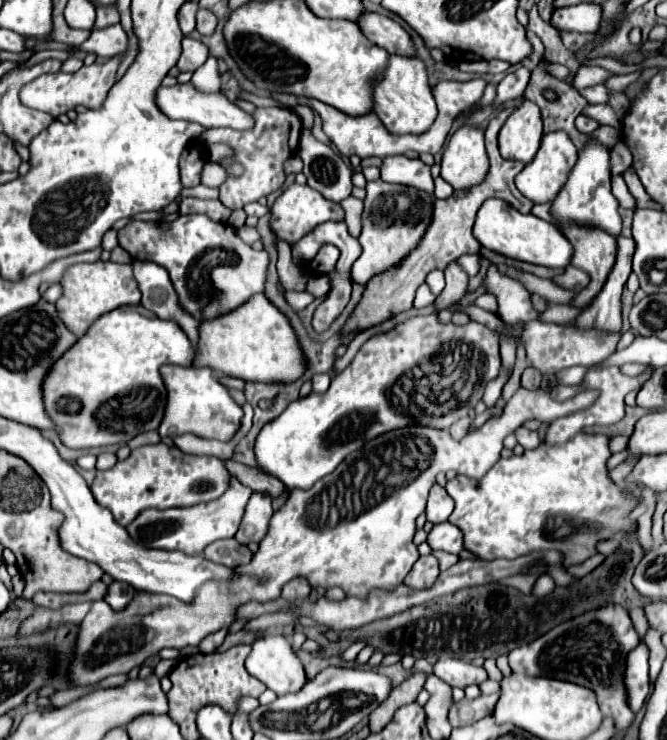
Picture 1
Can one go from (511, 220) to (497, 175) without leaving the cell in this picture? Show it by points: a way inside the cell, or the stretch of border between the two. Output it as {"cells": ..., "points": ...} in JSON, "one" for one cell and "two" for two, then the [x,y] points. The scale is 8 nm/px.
{"cells":"two","points":[[473,231],[477,212],[486,199],[503,199],[507,204],[517,208],[520,213],[530,214],[531,212]]}

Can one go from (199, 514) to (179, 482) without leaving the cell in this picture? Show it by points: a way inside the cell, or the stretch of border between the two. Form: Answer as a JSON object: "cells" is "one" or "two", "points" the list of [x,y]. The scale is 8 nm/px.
{"cells":"two","points":[[126,528],[144,509],[186,508],[218,500],[218,497],[221,497],[228,490],[229,474]]}

